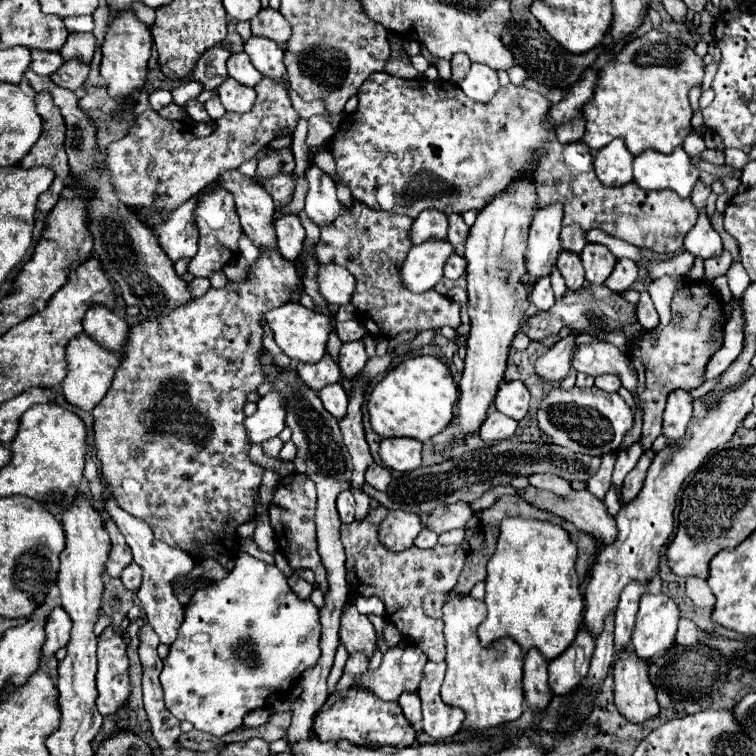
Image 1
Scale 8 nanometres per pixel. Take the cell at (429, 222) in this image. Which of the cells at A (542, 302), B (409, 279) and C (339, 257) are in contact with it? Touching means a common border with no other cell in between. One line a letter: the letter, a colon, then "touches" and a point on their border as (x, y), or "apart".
A: apart
B: touches (428, 240)
C: touches (409, 233)

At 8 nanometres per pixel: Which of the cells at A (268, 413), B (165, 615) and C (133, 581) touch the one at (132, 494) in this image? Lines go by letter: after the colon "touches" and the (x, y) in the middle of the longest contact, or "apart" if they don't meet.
A: touches (245, 432)
B: touches (152, 530)
C: apart

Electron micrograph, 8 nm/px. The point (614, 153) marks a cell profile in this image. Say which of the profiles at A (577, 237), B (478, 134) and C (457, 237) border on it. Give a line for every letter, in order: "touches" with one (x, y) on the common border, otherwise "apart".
A: apart
B: touches (607, 185)
C: apart

